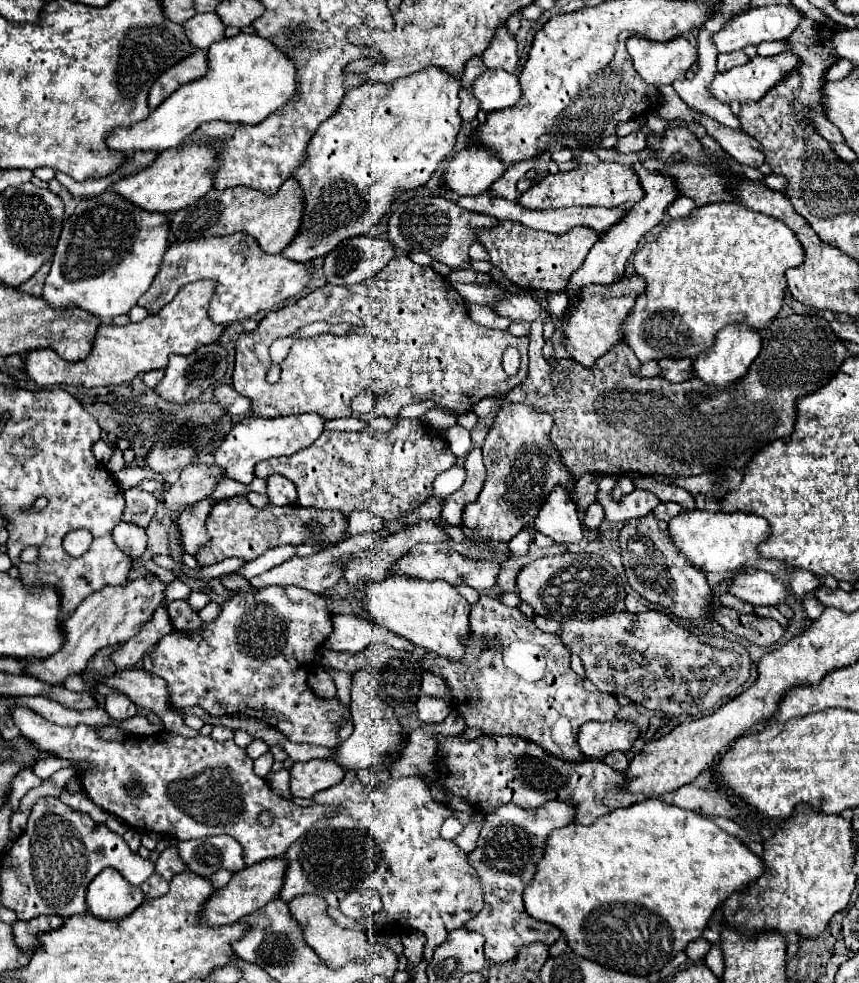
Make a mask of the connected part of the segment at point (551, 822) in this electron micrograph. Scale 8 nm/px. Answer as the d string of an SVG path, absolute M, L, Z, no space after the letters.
M550 801L550 805L542 805L542 809L536 811L518 809L516 805L502 805L494 813L486 815L478 845L468 855L468 863L478 873L484 891L484 907L474 919L466 923L466 929L484 935L486 955L490 961L506 963L516 957L522 945L540 941L550 947L562 937L558 927L534 921L524 911L522 891L536 873L536 865L544 853L544 841L550 831L564 827L572 821L574 809L570 809L570 805L562 801Z

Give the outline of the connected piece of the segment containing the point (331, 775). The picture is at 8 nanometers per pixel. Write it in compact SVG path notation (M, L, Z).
M310 759L294 763L290 769L290 791L294 797L310 799L314 793L338 785L344 777L344 769L332 759Z

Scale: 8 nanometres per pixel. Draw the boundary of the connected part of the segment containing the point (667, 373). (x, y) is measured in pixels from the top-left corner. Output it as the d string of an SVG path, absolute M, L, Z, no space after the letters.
M662 359L660 363L660 377L668 379L670 383L682 383L690 377L690 365L692 361L682 359Z

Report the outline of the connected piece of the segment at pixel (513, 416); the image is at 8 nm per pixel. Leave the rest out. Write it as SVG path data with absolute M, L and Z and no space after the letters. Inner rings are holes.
M512 405L512 407L504 407L498 411L498 417L494 419L494 425L484 441L482 453L484 453L484 465L486 465L486 481L482 487L482 493L478 497L478 501L466 505L464 509L464 517L462 517L462 531L466 535L466 547L480 547L480 549L496 549L500 543L510 543L510 539L528 523L534 523L534 515L538 515L538 509L542 509L544 501L548 499L548 495L560 485L562 489L568 491L568 495L572 497L574 487L576 487L576 479L570 473L570 469L566 469L566 465L562 465L558 451L554 449L554 443L550 441L550 429L552 429L552 417L548 413L538 413L534 409L530 409L528 405Z

